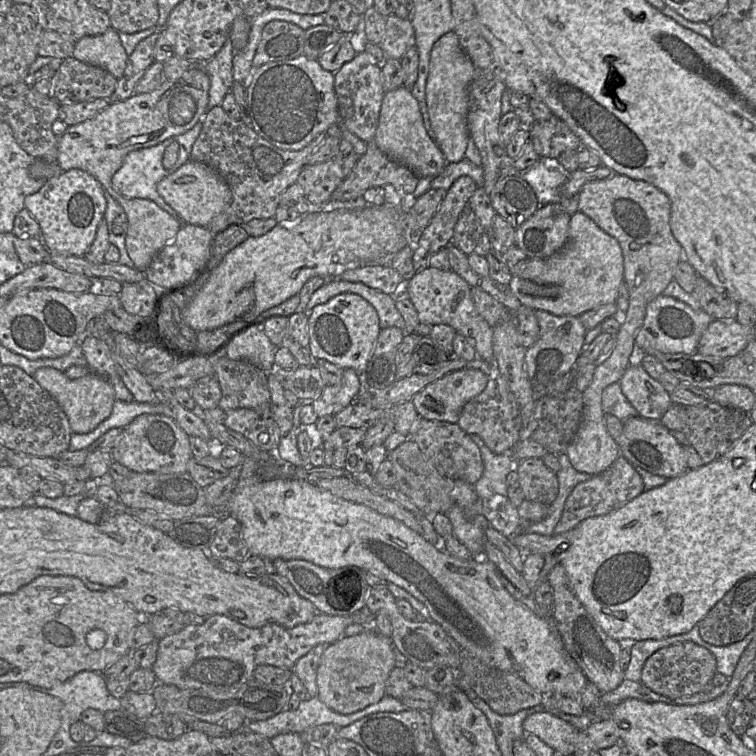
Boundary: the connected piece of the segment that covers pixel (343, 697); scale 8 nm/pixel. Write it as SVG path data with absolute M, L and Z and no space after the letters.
M377 631L341 637L323 652L317 669L319 698L331 710L348 715L379 702L385 695L386 682L395 667L393 644Z

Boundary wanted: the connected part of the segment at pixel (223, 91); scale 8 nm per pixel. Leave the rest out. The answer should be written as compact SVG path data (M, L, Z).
M231 39L225 42L220 51L208 62L204 63L204 70L210 79L208 111L221 106L223 98L231 90L233 80L234 50Z

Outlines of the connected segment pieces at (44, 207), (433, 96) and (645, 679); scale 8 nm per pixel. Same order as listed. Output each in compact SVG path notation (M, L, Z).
M81 169L63 171L48 179L40 190L24 199L24 207L41 228L41 240L50 253L83 257L104 218L106 200L101 184Z
M453 31L441 36L431 50L425 99L435 141L447 163L459 162L465 158L470 140L467 127L468 91L473 76L473 63L461 48L458 36Z
M685 641L662 647L650 655L643 665L640 682L657 694L675 699L704 691L716 673L714 655L694 642Z

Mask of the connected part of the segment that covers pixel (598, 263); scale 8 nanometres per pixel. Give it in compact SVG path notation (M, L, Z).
M577 211L571 214L565 245L549 257L530 258L524 270L512 276L509 287L522 305L557 316L578 317L601 305L616 303L623 281L624 263L619 242L586 214Z

